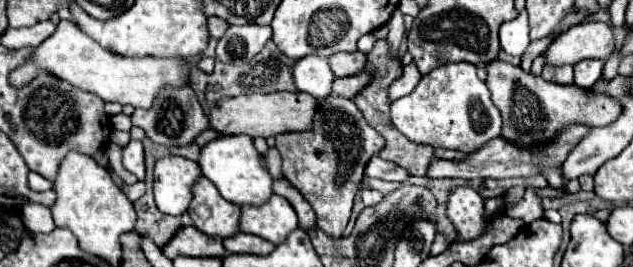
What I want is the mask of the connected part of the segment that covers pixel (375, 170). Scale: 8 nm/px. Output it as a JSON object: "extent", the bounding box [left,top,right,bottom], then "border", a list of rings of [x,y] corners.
{"extent":[365,154,411,182],"border":[[[377,154],[367,162],[365,176],[381,178],[381,180],[397,180],[397,182],[405,182],[411,178],[411,174],[405,168],[401,168],[399,164],[391,164],[391,162],[379,158]]]}

